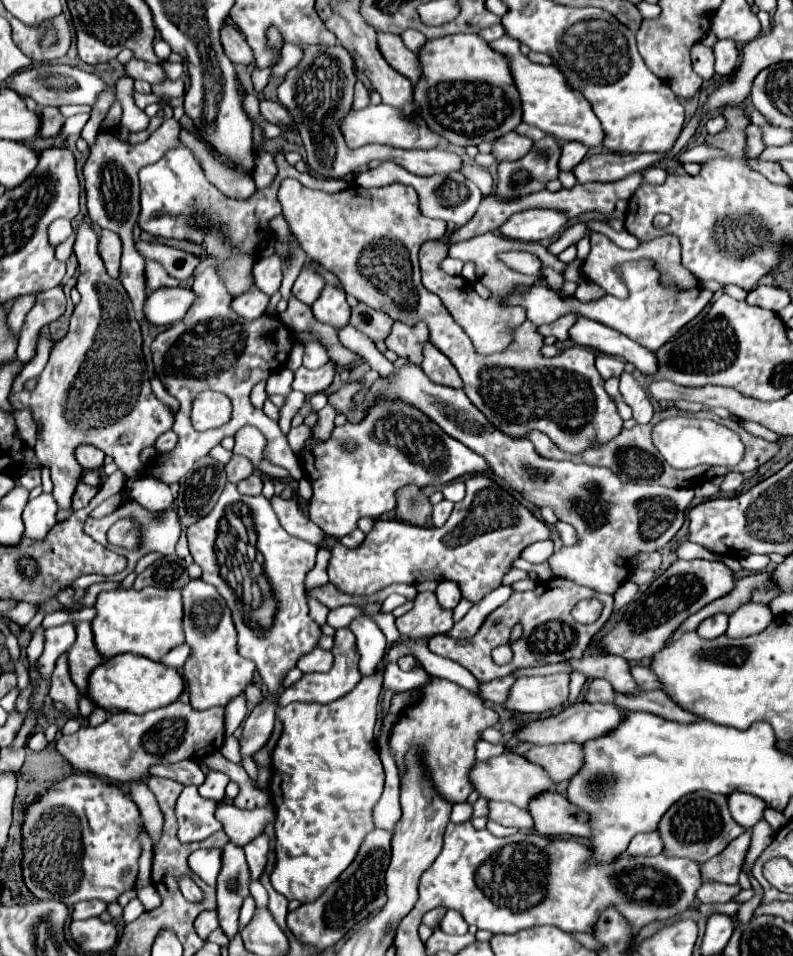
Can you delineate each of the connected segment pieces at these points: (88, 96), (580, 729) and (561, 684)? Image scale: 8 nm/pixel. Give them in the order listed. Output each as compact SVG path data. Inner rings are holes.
M42 64L40 68L30 68L18 76L12 76L10 88L20 96L32 96L38 106L64 106L64 104L94 104L96 98L106 90L106 82L90 72L72 68L72 66L54 66Z
M576 702L570 708L566 708L564 712L560 712L558 716L550 716L546 720L526 722L520 728L520 738L524 742L532 742L532 744L560 744L560 742L580 742L580 744L584 744L586 740L604 736L606 732L614 730L622 722L624 714L626 714L626 710L618 708L616 704Z
M570 674L550 676L520 676L510 690L506 708L518 714L540 714L554 710L568 700Z

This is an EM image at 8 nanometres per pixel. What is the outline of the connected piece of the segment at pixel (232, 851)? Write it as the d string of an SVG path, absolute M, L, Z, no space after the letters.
M228 842L222 848L222 870L218 874L218 918L226 936L238 932L238 914L244 898L250 896L250 870L244 858L244 848Z

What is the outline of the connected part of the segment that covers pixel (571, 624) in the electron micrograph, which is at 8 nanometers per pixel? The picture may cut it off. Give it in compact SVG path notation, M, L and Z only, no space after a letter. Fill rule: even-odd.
M552 578L548 582L542 582L532 592L514 592L504 606L500 606L498 610L494 610L490 614L488 622L482 624L480 632L474 638L470 638L470 640L450 640L446 636L434 636L428 646L434 654L448 658L448 660L454 660L454 662L462 664L464 668L468 668L472 674L476 674L476 678L480 678L480 682L490 682L490 680L514 674L520 668L534 668L534 666L544 666L544 664L580 658L586 652L592 636L610 618L612 604L614 604L612 596L602 596L598 592L594 594L588 588L582 588L582 586L578 586L570 580L564 580L564 578ZM584 598L598 598L604 606L600 618L594 624L578 624L570 614L572 608ZM518 622L522 624L524 634L522 634L520 640L510 640L512 628ZM500 644L508 644L514 652L512 662L508 662L504 666L496 666L494 660L492 660L492 650Z

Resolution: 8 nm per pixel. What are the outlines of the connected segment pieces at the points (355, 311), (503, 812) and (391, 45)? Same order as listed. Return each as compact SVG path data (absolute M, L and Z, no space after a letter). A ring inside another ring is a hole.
M358 302L354 308L352 308L352 314L350 314L350 324L364 332L370 340L384 340L388 334L390 334L390 328L392 328L392 318L386 316L386 312L382 310L376 310L376 308L370 308L366 306L364 302Z
M490 802L490 814L488 818L504 824L504 826L516 826L516 828L524 828L530 830L534 828L534 820L530 816L528 810L522 810L510 802Z
M378 32L378 46L384 56L384 60L398 70L402 76L406 76L412 84L416 84L422 76L422 66L420 60L414 52L410 52L400 36L390 36L384 32Z

